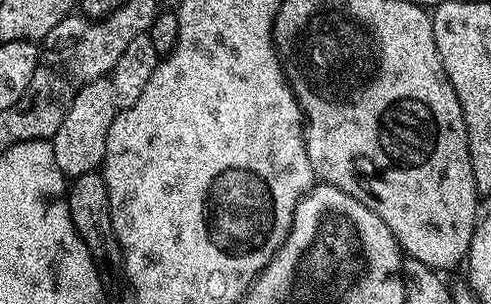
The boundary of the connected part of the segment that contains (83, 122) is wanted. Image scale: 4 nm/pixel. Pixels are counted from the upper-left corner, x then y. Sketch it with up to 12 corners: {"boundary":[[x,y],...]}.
{"boundary":[[109,79],[85,85],[52,135],[65,179],[103,167],[118,113]]}

